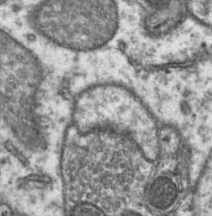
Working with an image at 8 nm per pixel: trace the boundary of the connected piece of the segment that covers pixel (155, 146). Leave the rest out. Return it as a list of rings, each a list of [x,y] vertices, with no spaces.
[[[98,85],[82,92],[74,104],[73,123],[82,133],[95,129],[112,129],[124,133],[137,144],[148,160],[157,162],[160,158],[160,125],[140,97],[124,85]]]

